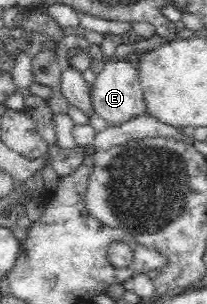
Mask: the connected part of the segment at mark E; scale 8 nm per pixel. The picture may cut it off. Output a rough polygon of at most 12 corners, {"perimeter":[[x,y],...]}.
{"perimeter":[[109,55],[92,106],[108,125],[143,116],[139,69]]}

